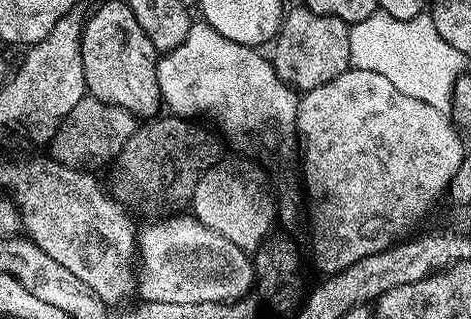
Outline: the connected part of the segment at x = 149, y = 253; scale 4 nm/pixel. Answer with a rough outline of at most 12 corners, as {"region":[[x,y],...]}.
{"region":[[185,213],[137,236],[139,295],[164,303],[165,274],[188,302],[255,287],[252,258]]}

